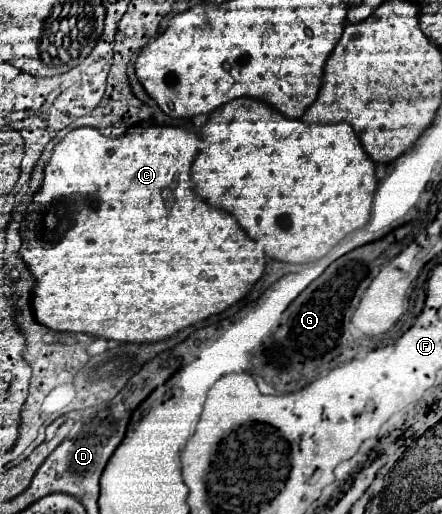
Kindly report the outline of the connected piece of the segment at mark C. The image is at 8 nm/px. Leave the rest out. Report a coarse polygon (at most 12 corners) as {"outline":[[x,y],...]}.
{"outline":[[70,131],[18,255],[52,331],[154,343],[266,255],[200,135]]}

